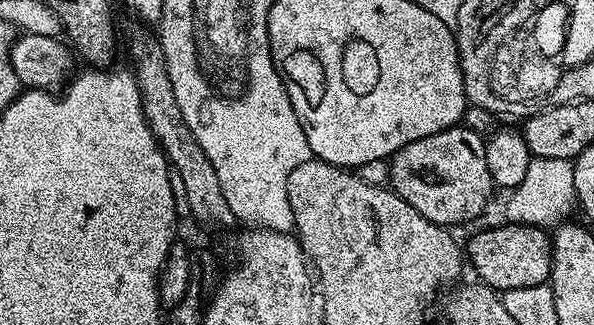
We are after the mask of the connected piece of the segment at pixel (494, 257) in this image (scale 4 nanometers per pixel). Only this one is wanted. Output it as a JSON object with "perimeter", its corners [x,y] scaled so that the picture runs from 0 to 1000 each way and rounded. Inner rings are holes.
{"perimeter":[[[843,683],[838,702],[816,702],[803,714],[786,751],[786,800],[803,834],[801,858],[808,871],[835,892],[838,902],[854,892],[874,892],[874,880],[907,880],[919,871],[931,840],[931,745],[926,717],[916,702],[899,702],[894,689],[859,689]]]}

